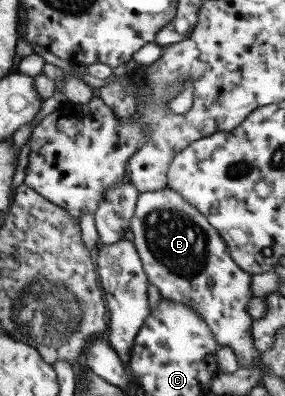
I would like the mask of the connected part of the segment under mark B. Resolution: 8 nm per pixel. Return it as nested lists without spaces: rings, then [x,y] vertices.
[[[165,185],[160,190],[141,193],[130,230],[134,234],[133,241],[143,260],[148,280],[156,286],[159,294],[165,299],[194,309],[212,331],[217,346],[228,346],[232,349],[239,367],[261,366],[260,352],[253,347],[250,334],[253,319],[247,311],[247,302],[254,297],[251,293],[250,274],[238,268],[228,257],[224,241],[208,224],[206,217],[192,208],[178,192]]]

